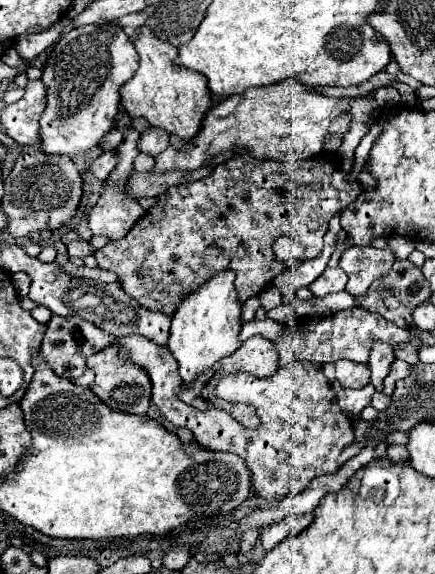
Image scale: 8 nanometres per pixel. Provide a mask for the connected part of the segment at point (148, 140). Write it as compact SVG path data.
M151 128L151 130L143 132L141 138L139 138L139 142L137 142L139 152L143 152L147 156L157 156L167 146L169 146L169 132L161 130L161 128Z

